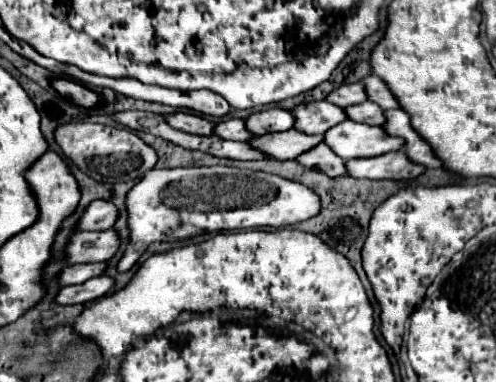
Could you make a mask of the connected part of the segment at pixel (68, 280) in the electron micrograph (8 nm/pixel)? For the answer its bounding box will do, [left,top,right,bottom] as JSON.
[57,264,107,286]

